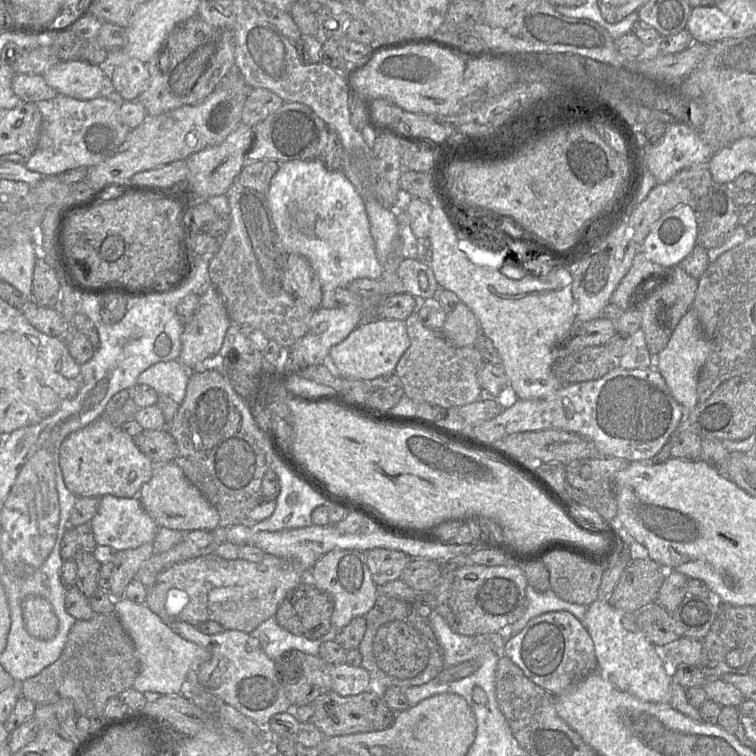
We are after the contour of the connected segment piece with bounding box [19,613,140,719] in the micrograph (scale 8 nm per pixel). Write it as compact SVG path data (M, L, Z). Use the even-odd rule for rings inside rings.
M94 614L89 620L77 620L71 627L60 657L37 675L19 684L22 697L36 705L53 704L61 699L73 702L77 713L87 718L101 718L107 701L131 688L140 672L140 661L135 645L114 614Z

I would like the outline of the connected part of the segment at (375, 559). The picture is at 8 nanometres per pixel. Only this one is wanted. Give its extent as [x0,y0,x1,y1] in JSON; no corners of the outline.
[366,548,412,587]

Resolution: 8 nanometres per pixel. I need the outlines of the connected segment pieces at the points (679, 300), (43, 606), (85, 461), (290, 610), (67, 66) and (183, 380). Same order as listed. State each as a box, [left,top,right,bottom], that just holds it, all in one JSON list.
[[635,266,698,357],[21,595,58,640],[60,389,154,498],[275,578,334,640],[43,60,108,100],[137,360,190,404]]

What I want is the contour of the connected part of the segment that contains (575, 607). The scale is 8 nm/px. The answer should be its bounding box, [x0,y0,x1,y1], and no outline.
[507,584,587,635]

